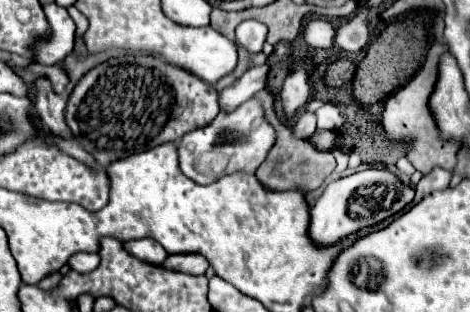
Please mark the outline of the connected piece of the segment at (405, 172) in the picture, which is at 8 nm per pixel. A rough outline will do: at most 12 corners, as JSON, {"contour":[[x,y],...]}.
{"contour":[[405,157],[397,161],[397,177],[409,179],[415,171]]}

